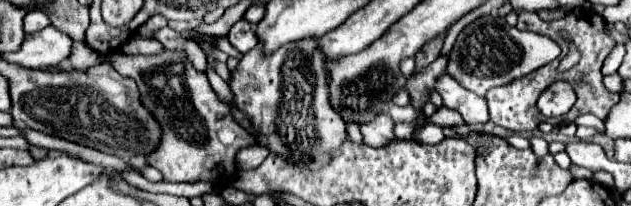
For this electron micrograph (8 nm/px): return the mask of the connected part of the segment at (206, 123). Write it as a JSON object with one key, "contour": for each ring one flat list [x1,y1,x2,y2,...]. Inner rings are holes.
{"contour":[[163,50,161,54,137,54,127,56,123,52,115,52,109,56,111,66,121,74,129,76,137,82,141,92,141,102,147,106,157,122,163,128,161,146,147,156,149,166,157,168,165,182,197,182,209,180,218,182,221,176,235,175,235,154,239,148,255,144,255,140,231,118,229,106,225,106,209,86,205,74,197,72,193,64,187,60,185,52],[169,64,179,64,181,72,167,78,163,76,163,68],[221,132,233,132,233,142,223,144]]}

